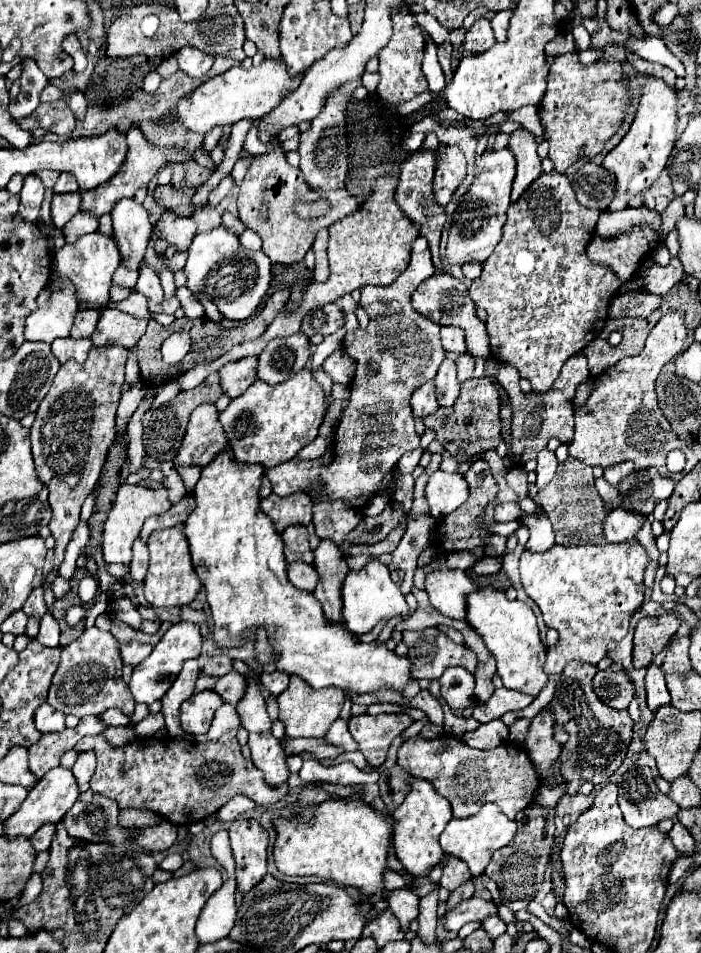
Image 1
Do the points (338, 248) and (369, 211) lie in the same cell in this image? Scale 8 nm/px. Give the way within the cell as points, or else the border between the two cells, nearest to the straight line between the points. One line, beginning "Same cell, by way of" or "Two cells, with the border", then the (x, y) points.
Same cell, by way of (353, 230)

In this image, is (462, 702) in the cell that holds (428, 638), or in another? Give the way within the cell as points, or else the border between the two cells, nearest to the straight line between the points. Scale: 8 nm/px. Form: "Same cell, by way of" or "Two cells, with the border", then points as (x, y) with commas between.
Two cells, with the border (439, 680), (439, 677), (449, 667), (463, 667), (464, 670), (473, 674)

